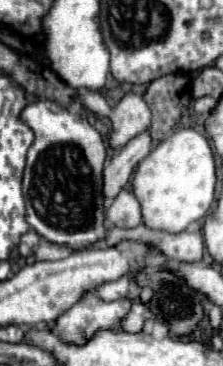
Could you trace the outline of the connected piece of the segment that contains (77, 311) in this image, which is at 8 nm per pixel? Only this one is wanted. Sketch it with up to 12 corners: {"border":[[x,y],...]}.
{"border":[[88,291],[56,319],[54,333],[84,343],[98,329],[118,329],[128,299],[104,303]]}

